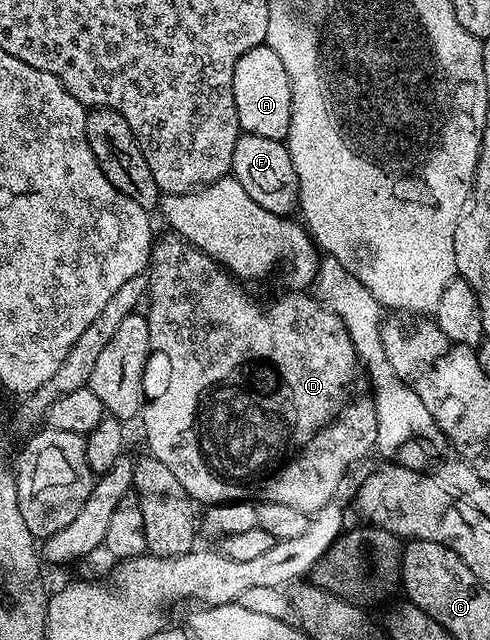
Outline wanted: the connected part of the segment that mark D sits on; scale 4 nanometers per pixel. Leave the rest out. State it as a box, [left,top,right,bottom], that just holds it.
[142,232,378,515]

